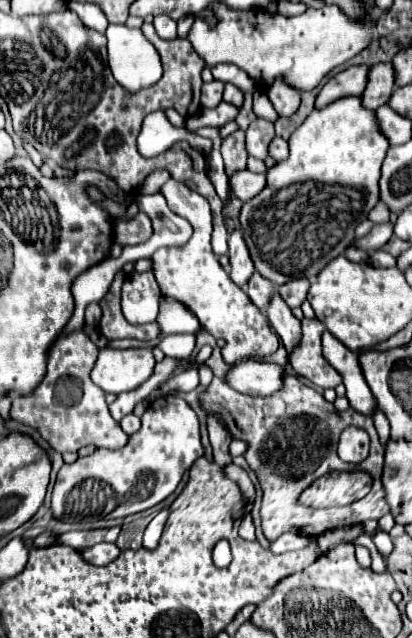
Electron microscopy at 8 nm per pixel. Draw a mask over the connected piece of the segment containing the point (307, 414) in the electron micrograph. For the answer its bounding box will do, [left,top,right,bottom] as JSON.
[198,375,390,537]

